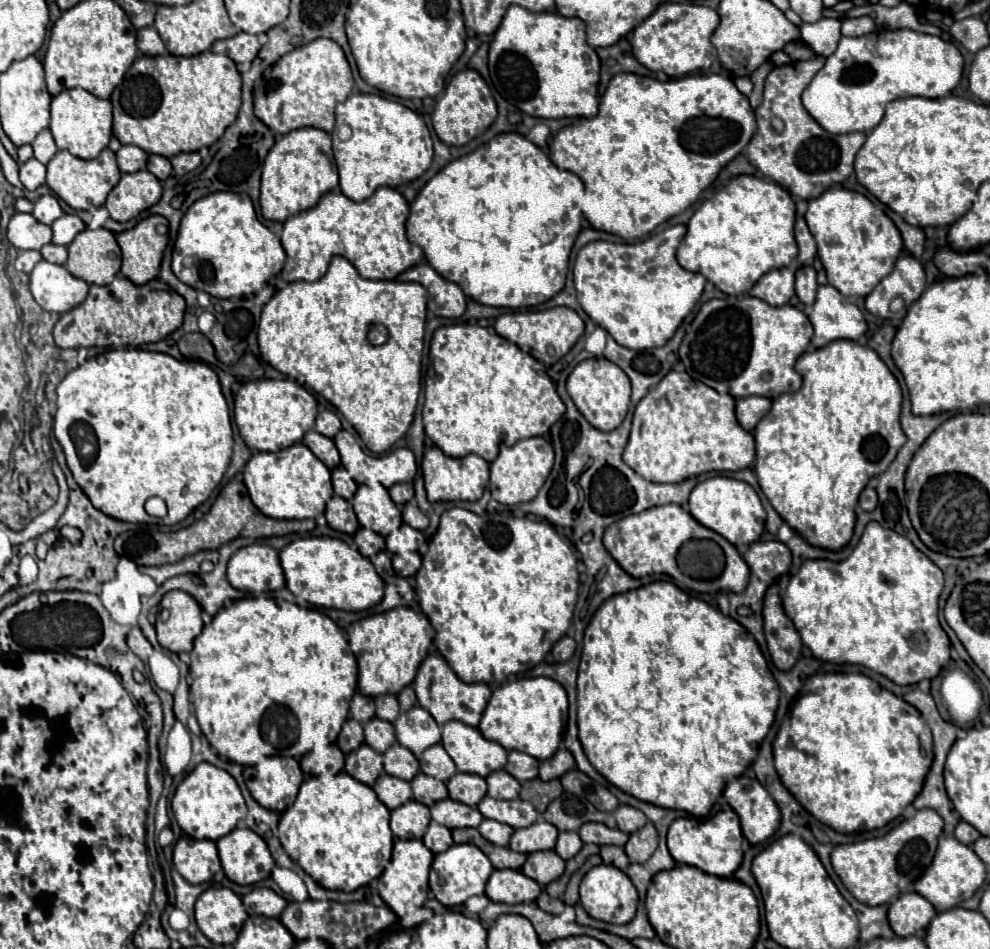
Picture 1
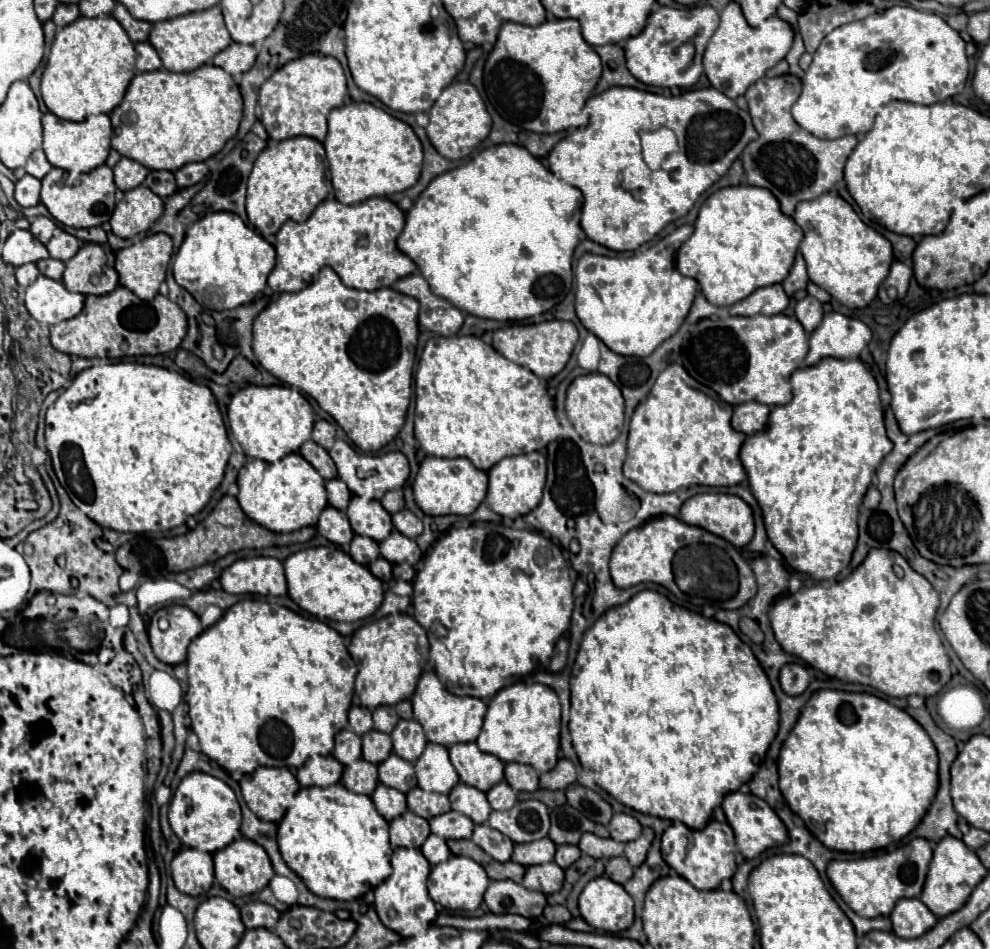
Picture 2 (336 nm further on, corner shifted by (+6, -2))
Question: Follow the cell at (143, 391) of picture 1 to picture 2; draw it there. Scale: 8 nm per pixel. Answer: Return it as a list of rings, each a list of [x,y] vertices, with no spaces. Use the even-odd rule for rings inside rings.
[[[136,362],[102,364],[102,366],[86,368],[80,374],[76,374],[72,384],[60,394],[60,398],[46,412],[46,448],[50,452],[54,472],[60,480],[60,484],[64,486],[64,490],[68,492],[70,500],[96,524],[117,532],[160,532],[160,530],[170,530],[170,528],[186,522],[188,516],[200,512],[206,506],[212,492],[220,486],[230,452],[232,452],[222,414],[218,410],[216,398],[212,396],[210,388],[194,384],[178,372],[172,372],[172,370],[166,370],[160,366],[136,364]]]

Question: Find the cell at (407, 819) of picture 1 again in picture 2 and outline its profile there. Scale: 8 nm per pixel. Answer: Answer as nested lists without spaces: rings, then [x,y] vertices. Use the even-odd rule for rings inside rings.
[[[406,810],[398,818],[390,822],[390,842],[392,846],[404,846],[404,848],[420,848],[424,840],[430,836],[428,820],[412,814]]]

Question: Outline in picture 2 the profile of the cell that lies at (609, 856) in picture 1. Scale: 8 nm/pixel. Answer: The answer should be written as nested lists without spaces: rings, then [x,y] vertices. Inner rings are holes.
[[[618,856],[618,858],[610,858],[606,862],[606,876],[612,878],[614,882],[620,882],[624,884],[630,876],[632,876],[632,866],[628,864],[628,860],[624,856]]]

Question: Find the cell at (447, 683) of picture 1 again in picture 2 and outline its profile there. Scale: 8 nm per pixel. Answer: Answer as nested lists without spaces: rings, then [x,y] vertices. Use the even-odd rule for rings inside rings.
[[[424,672],[420,676],[416,692],[412,696],[412,706],[414,706],[414,718],[422,724],[426,738],[430,742],[442,744],[446,748],[452,744],[458,744],[458,742],[474,742],[480,734],[480,726],[482,726],[484,714],[486,714],[484,700],[472,698],[472,696],[450,694],[438,680],[436,672]]]

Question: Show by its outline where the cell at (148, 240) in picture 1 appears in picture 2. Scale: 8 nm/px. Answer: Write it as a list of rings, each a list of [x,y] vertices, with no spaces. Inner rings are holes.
[[[152,234],[152,236],[146,236],[138,242],[134,242],[132,246],[128,248],[122,248],[116,252],[116,272],[120,276],[120,284],[126,286],[128,290],[132,290],[138,298],[142,300],[152,300],[160,288],[160,284],[164,282],[166,278],[166,268],[170,264],[170,258],[172,258],[172,238],[168,234]]]

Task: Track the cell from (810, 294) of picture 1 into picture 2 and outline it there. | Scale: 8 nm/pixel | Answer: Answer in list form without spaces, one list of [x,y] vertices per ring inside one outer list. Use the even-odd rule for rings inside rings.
[[[806,296],[796,304],[796,318],[800,320],[806,332],[812,332],[820,324],[822,314],[824,314],[822,304],[814,296]]]

